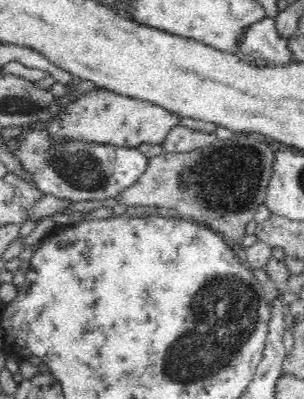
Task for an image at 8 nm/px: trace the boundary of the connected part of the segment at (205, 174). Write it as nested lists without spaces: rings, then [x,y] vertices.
[[[236,132],[233,136],[234,138],[228,140],[218,139],[212,146],[192,152],[163,152],[150,158],[148,168],[138,183],[122,195],[116,196],[116,200],[126,206],[136,206],[140,210],[145,206],[174,209],[180,217],[210,227],[237,249],[242,249],[241,242],[245,236],[246,224],[254,220],[256,210],[266,202],[271,181],[275,176],[276,152],[274,152],[274,146],[270,146],[272,141],[266,142],[269,140],[267,137],[258,138],[259,134],[250,133],[250,138],[248,138],[246,133]]]

